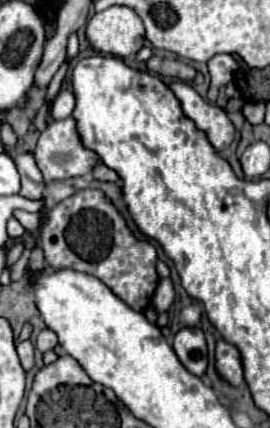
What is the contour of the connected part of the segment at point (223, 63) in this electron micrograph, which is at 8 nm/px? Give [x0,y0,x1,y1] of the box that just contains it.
[207,55,237,101]

